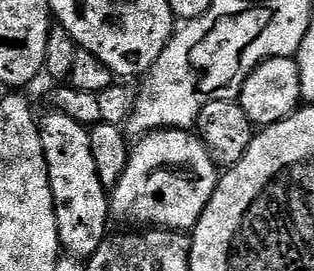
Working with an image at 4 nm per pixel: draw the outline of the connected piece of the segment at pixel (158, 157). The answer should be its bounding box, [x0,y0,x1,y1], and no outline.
[110,130,221,231]

